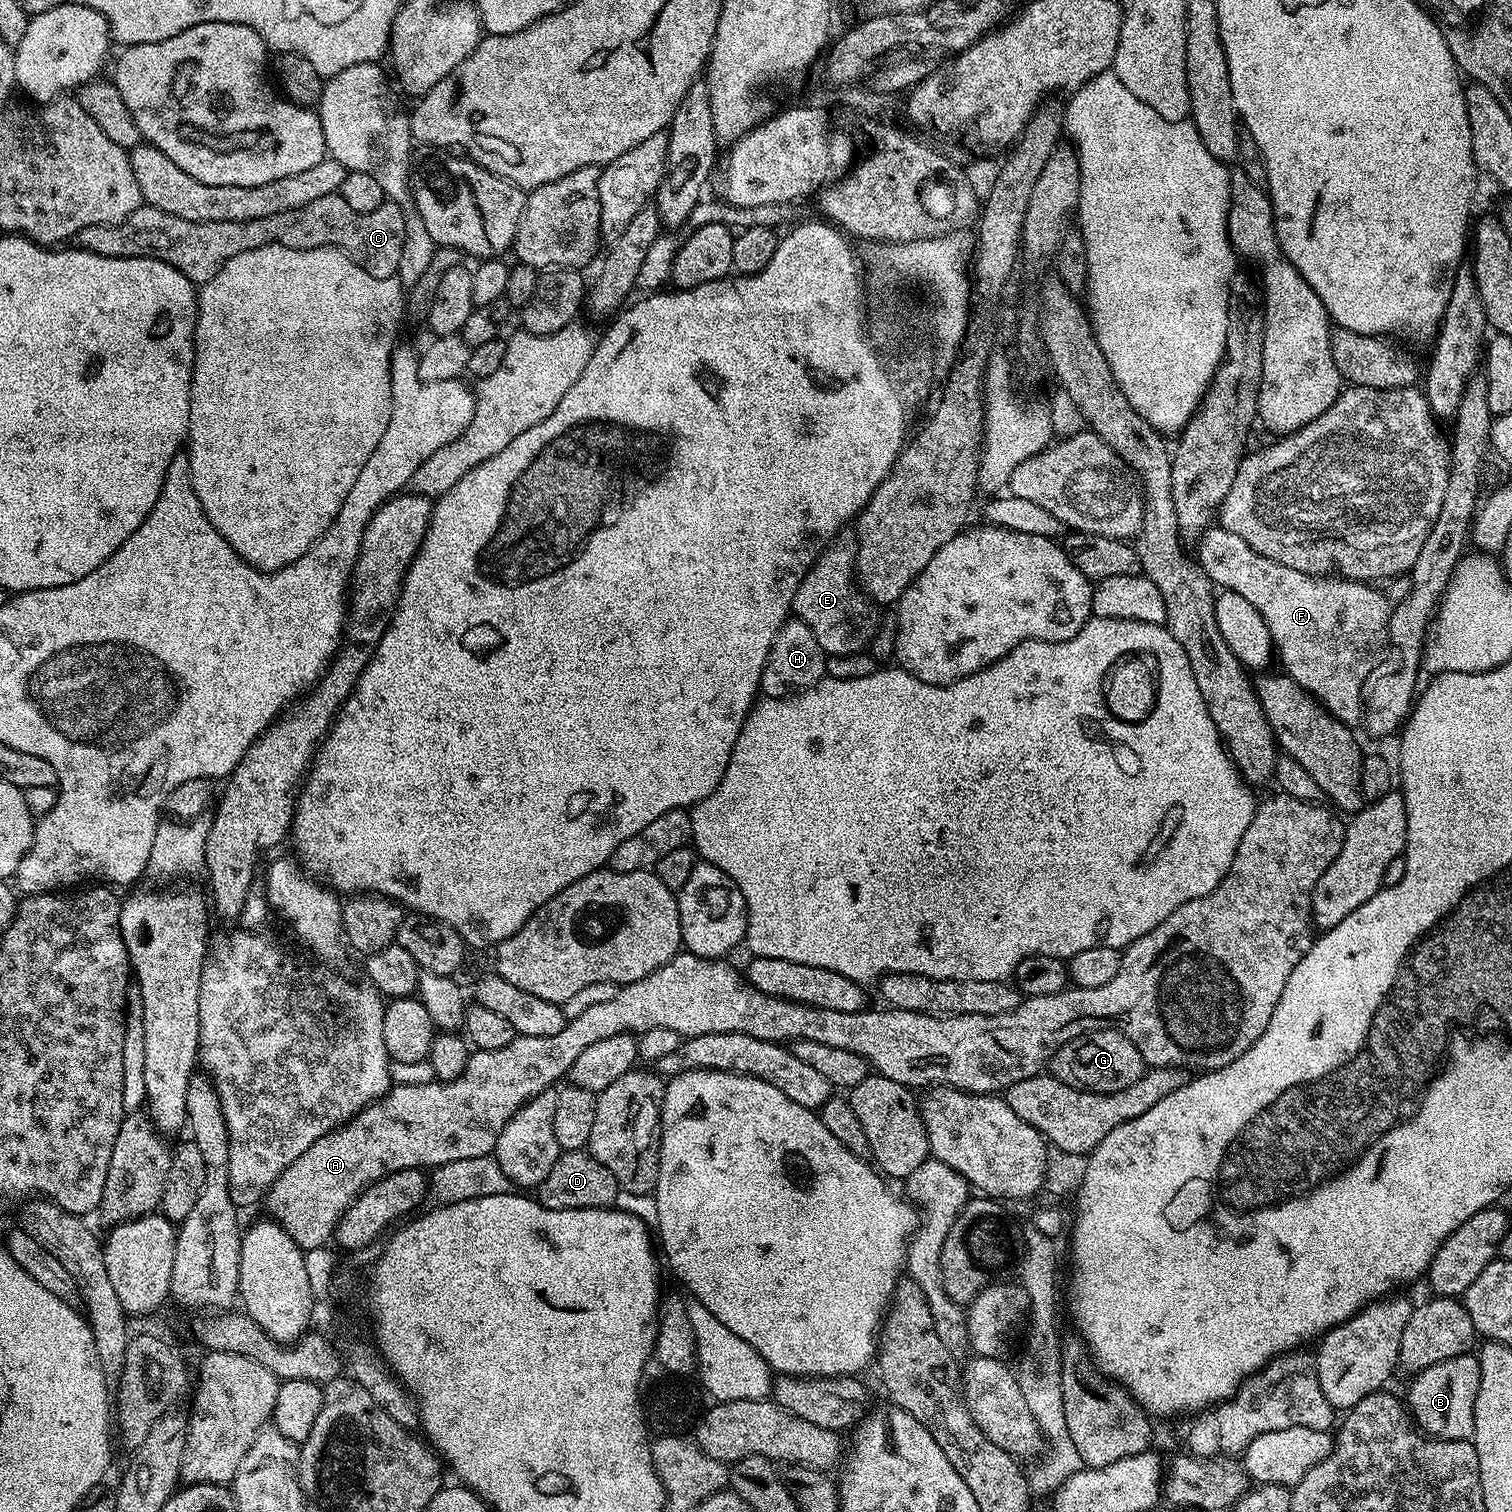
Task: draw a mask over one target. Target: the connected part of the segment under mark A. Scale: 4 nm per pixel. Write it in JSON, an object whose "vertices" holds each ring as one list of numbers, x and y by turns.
{"vertices":[[1277,791,1275,795,1270,797,1269,800,1261,799,1259,801,1254,818,1250,822,1250,826,1246,826,1246,834,1234,854,1234,862,1217,888,1202,898,1194,898,1190,902,1178,906,1178,910,1174,910,1174,914,1170,914,1170,918,1166,918,1166,922,1162,922,1162,926,1154,926,1154,930,1150,930,1150,934,1138,938,1133,944,1123,949,1121,968,1118,970,1118,974,1114,975,1110,982,1103,983,1102,986,1093,989,1069,986,1058,994,1029,996,1021,999,1019,1006,1006,1014,931,1016,925,1012,911,1012,910,1010,898,1010,890,1007,885,1007,884,1012,871,1012,871,1010,843,1012,842,1010,822,1010,818,1006,799,1004,793,1000,782,1000,778,996,762,994,762,990,758,990,753,984,748,983,747,979,742,975,741,969,739,972,734,965,727,964,729,962,727,959,707,960,701,956,696,956,693,952,681,950,676,953,673,960,666,962,666,966,658,966,658,970,654,970,646,978,642,978,638,982,619,985,614,998,590,1006,590,1010,578,1014,578,1018,567,1021,564,1028,558,1030,558,1034,550,1034,550,1038,534,1038,533,1036,518,1034,510,1042,510,1046,502,1046,502,1050,494,1050,493,1052,473,1051,466,1062,466,1070,462,1070,462,1074,453,1080,434,1078,428,1084,393,1083,381,1100,375,1100,373,1104,368,1104,357,1116,352,1117,349,1123,334,1129,330,1134,322,1134,322,1138,318,1138,318,1142,314,1142,314,1146,310,1146,310,1150,306,1150,306,1154,302,1154,302,1158,294,1158,294,1162,290,1162,290,1166,286,1166,286,1170,282,1170,280,1177,269,1186,266,1193,267,1215,280,1224,282,1230,286,1230,286,1234,290,1234,290,1238,294,1238,294,1242,299,1248,303,1248,305,1252,325,1247,329,1243,327,1240,331,1241,333,1239,336,1226,344,1217,348,1207,371,1184,377,1184,383,1176,389,1176,391,1172,397,1172,398,1170,410,1170,411,1168,433,1170,442,1164,455,1162,462,1158,493,1155,496,1151,498,1134,502,1134,506,1122,523,1104,530,1102,530,1098,534,1098,538,1094,549,1091,553,1086,559,1085,567,1077,568,1071,574,1066,578,1054,582,1054,582,1050,586,1050,586,1046,591,1046,593,1042,602,1042,602,1038,614,1038,614,1034,622,1034,623,1032,641,1034,655,1027,674,1030,681,1038,697,1036,698,1034,730,1034,731,1032,737,1032,738,1034,750,1034,750,1038,762,1038,763,1040,777,1042,795,1042,798,1040,822,1042,825,1046,838,1046,838,1050,850,1050,850,1054,858,1054,862,1058,866,1058,869,1065,879,1075,890,1078,899,1084,907,1084,913,1090,928,1090,933,1086,943,1086,946,1088,961,1088,964,1092,1000,1094,1010,1086,1014,1086,1014,1082,1022,1082,1022,1078,1041,1075,1047,1069,1048,1062,1052,1059,1054,1053,1062,1046,1066,1046,1066,1042,1070,1042,1087,1032,1097,1032,1103,1028,1114,1028,1117,1032,1121,1032,1123,1036,1128,1036,1130,1042,1134,1042,1134,1046,1138,1046,1138,1054,1142,1054,1145,1065,1153,1068,1183,1068,1185,1070,1196,1068,1192,1070,1203,1074,1218,1070,1222,1066,1230,1066,1230,1062,1234,1062,1234,1058,1246,1054,1246,1050,1250,1050,1250,1046,1254,1046,1254,1042,1258,1042,1262,1030,1266,1030,1266,1026,1278,1006,1278,998,1282,998,1282,990,1286,990,1286,981,1289,980,1290,974,1294,974,1294,966,1298,966,1298,962,1302,962,1304,955,1311,950,1314,939,1314,925,1312,922,1314,886,1318,886,1318,878,1322,878,1326,866,1330,866,1330,862,1334,862,1334,858,1338,858,1338,850,1342,850,1342,842,1344,841,1345,821,1343,819,1340,821,1339,818,1341,819,1341,817,1331,807,1324,804,1302,802,1302,798,1290,798,1290,794,1281,791]]}

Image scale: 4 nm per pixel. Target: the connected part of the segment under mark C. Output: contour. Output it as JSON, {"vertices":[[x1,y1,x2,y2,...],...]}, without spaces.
{"vertices":[[340,195,317,198,298,210,270,214,270,218,254,218,250,222,186,222,157,208,141,206,122,222,86,226,74,237,74,244,85,252,110,258,154,258,174,266,190,283,197,286,210,282,234,254,258,250,258,246,281,244,294,250,330,246,346,253,366,273,386,279,400,271,402,242,406,238,405,209,386,202,370,214,358,214,346,206]]}

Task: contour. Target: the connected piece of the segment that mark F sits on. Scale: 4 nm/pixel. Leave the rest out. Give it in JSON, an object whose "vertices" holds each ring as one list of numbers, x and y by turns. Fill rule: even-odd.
{"vertices":[[1219,526,1208,529,1202,540,1203,544,1204,553,1198,556,1200,567,1212,579,1213,585,1234,594,1242,594,1242,598,1246,598,1246,602,1251,602,1254,610,1262,614,1272,635,1278,664,1280,660,1284,667,1281,669,1286,675,1306,689,1334,719,1349,726,1359,725,1364,714,1364,659,1367,658,1372,643,1379,636,1381,639,1388,630,1390,603,1385,593,1368,582,1347,578,1328,580,1332,578,1311,576,1302,570,1282,566,1246,546,1246,542,1238,538,1238,534,1230,534,1230,530]]}

